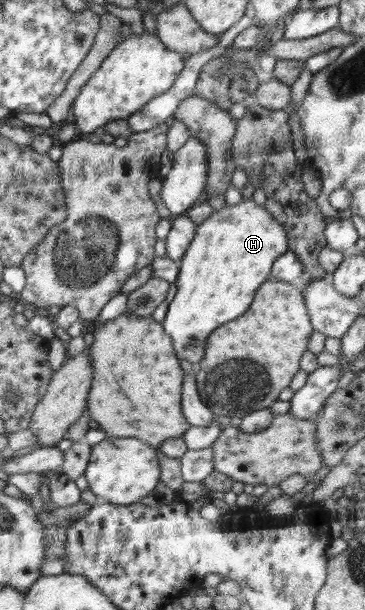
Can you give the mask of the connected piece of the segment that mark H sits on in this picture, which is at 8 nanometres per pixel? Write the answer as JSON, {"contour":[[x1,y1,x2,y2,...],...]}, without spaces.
{"contour":[[243,198,242,202,215,210,212,216,208,216,199,224,189,248,180,260,180,271,175,281,176,296,170,302,168,313,162,323,164,329,172,336,173,348,178,350,178,358,188,360,197,367,205,356,210,334,228,320,242,316,250,308,254,294,268,280,274,261,288,250,289,236,285,227,280,226,264,208,260,208,260,205,250,198]]}

